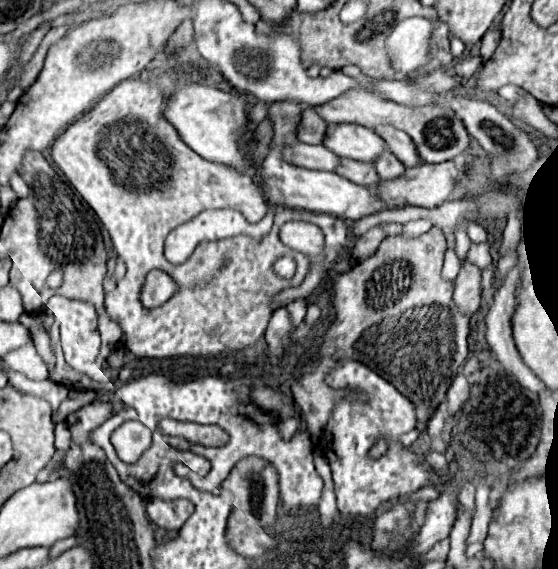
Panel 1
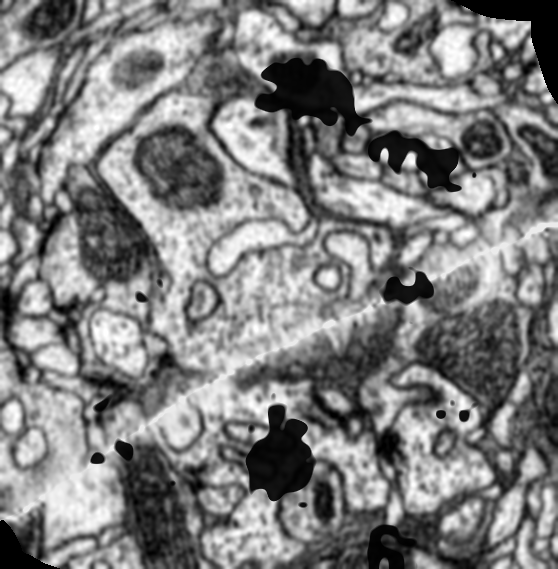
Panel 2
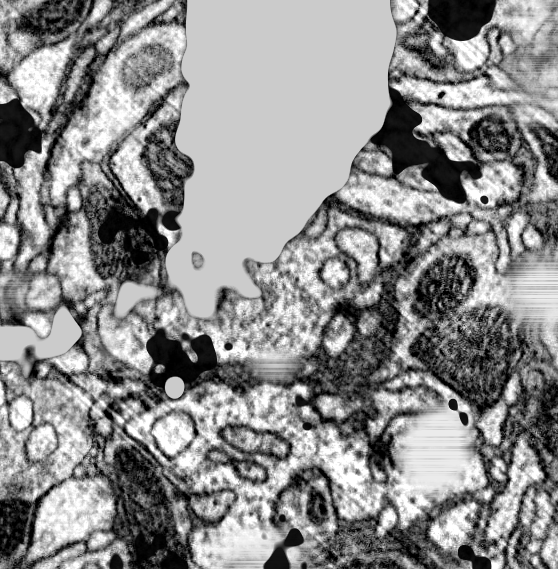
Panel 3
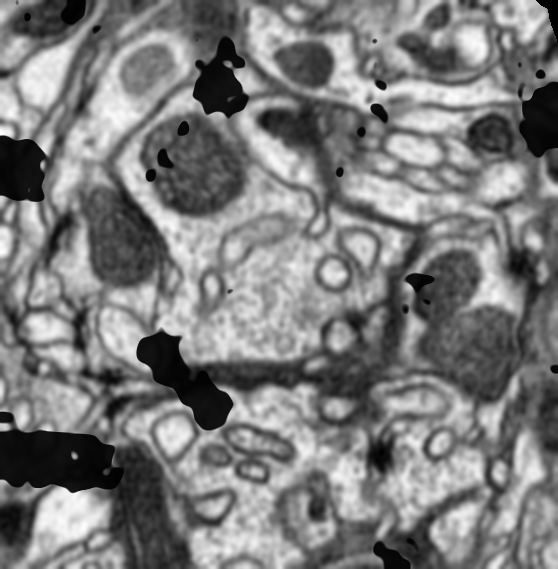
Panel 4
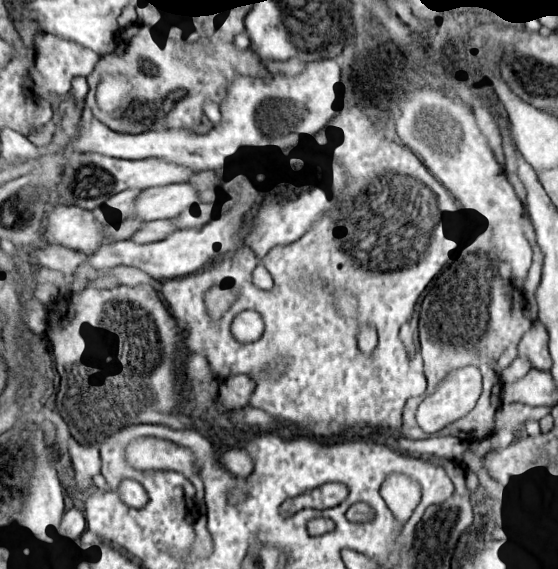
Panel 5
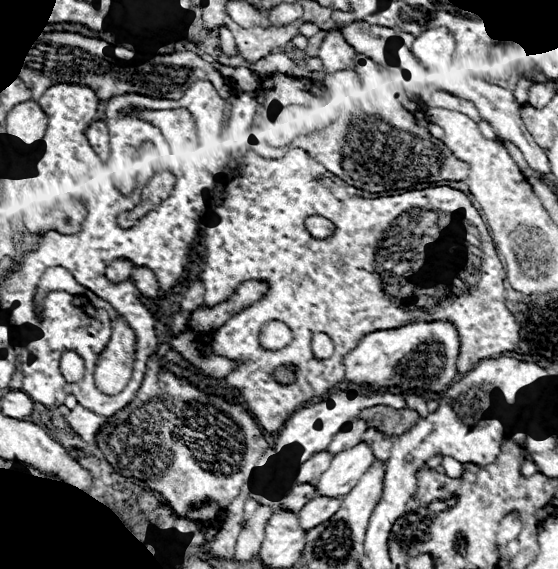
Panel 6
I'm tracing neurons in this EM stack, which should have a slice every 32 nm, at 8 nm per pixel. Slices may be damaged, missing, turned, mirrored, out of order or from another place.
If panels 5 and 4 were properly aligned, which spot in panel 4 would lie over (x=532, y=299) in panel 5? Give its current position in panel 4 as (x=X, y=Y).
(x=49, y=237)

